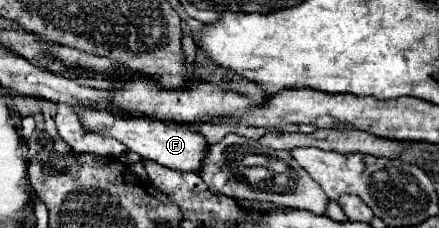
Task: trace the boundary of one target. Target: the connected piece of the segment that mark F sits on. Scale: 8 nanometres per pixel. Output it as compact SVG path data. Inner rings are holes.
M74 106L74 112L80 116L80 122L88 132L112 136L112 138L124 142L128 146L128 150L140 154L142 158L154 160L160 166L166 166L166 168L172 168L178 172L200 172L206 152L210 148L206 138L198 130L194 130L190 124L150 120L150 118L118 120L118 116L110 116L108 112L98 112L94 108L82 108L82 106Z

